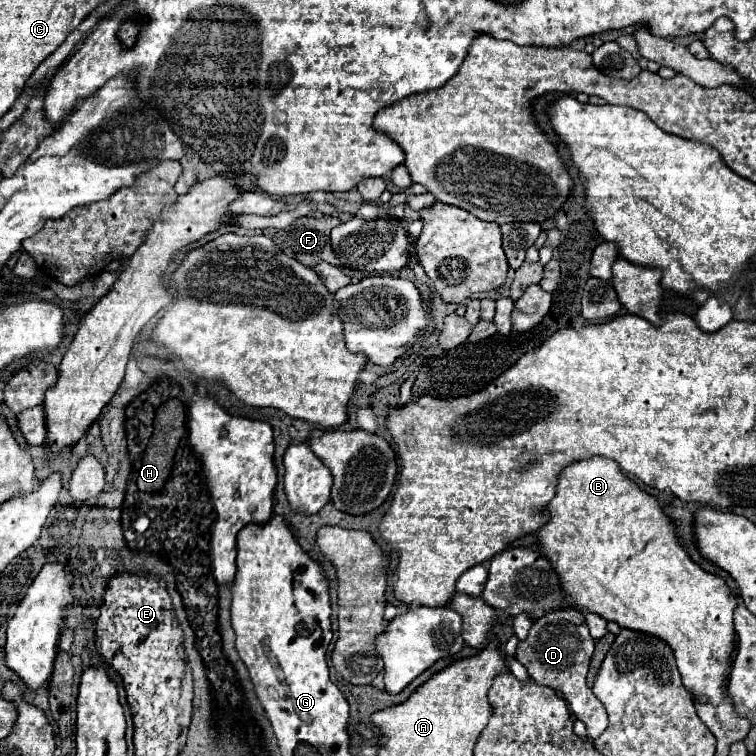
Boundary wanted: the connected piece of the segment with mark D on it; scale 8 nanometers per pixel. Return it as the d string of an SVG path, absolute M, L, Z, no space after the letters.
M559 609L539 617L533 623L527 639L519 641L515 659L525 665L535 683L555 689L569 703L569 709L575 713L575 717L585 723L587 735L597 739L607 729L607 711L585 683L593 649L595 639L589 635L583 613L577 609Z

